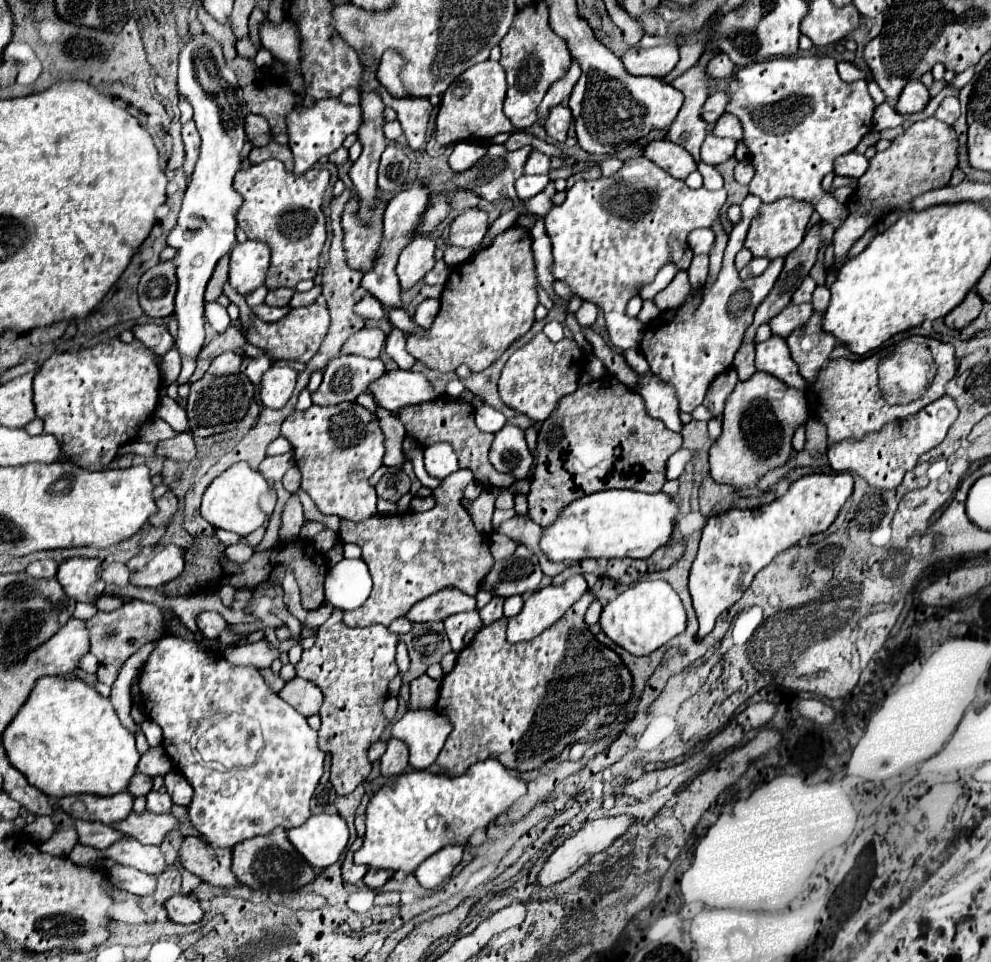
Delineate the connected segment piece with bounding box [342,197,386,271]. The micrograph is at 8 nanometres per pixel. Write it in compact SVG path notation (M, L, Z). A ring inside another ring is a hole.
M356 197L348 201L342 213L342 227L344 227L344 249L348 253L348 263L354 269L368 269L372 265L372 253L376 253L380 245L382 233L382 213L386 203L380 201L380 221L372 225L372 229L364 229L364 225L356 225L356 217L352 217L352 209L356 209Z

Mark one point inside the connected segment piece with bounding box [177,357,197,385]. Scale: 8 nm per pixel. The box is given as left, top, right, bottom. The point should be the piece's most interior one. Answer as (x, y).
(188, 364)

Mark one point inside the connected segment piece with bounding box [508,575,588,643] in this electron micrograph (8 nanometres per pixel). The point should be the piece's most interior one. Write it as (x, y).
(543, 608)

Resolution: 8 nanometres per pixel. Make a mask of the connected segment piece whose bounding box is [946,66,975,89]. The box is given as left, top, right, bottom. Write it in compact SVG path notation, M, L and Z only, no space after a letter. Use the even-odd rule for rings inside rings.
M970 67L966 71L957 74L952 83L946 83L947 86L951 86L957 89L962 89L966 84L971 82L975 77L975 67Z

